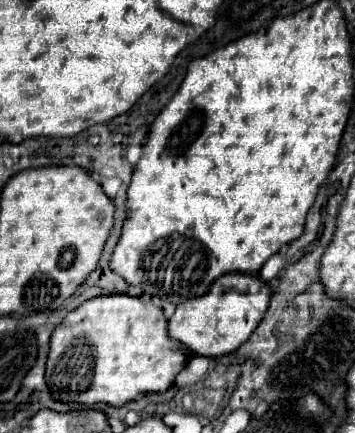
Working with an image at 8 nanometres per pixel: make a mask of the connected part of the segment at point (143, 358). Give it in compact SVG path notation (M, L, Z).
M100 295L70 311L60 325L54 327L50 337L50 351L46 359L46 385L56 401L94 405L106 403L122 407L128 401L146 393L164 393L172 387L176 375L184 369L188 355L180 343L172 341L166 331L166 317L160 307L148 297L128 295Z

